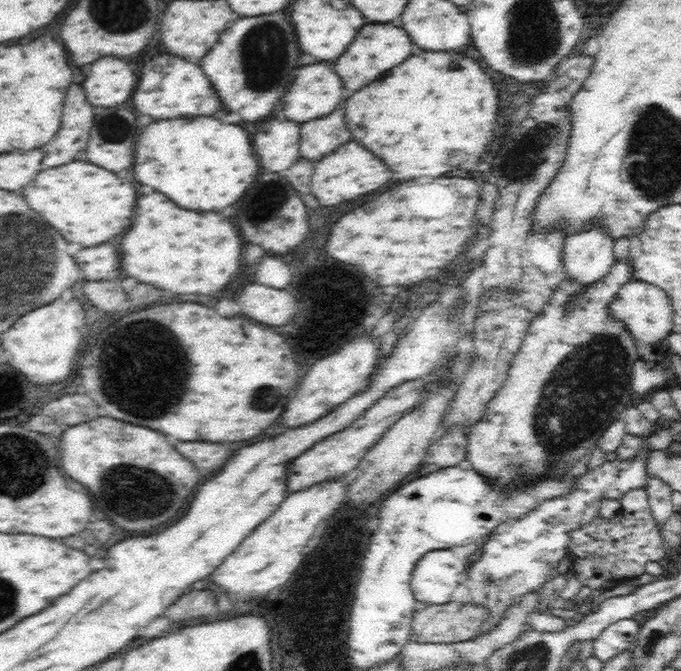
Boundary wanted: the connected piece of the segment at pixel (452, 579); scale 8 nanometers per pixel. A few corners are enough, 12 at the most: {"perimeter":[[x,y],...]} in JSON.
{"perimeter":[[460,550],[428,552],[410,588],[431,605],[449,603],[467,567]]}

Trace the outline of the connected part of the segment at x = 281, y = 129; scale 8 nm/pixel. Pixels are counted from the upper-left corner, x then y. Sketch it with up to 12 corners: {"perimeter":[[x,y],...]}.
{"perimeter":[[268,120],[254,150],[270,172],[286,171],[300,156],[300,123]]}

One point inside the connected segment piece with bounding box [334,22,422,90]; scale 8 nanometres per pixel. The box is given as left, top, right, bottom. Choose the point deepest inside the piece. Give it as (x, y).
(378, 48)

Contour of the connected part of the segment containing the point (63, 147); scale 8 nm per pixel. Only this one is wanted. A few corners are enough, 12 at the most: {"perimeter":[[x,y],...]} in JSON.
{"perimeter":[[80,84],[64,102],[44,170],[86,160],[94,105]]}

